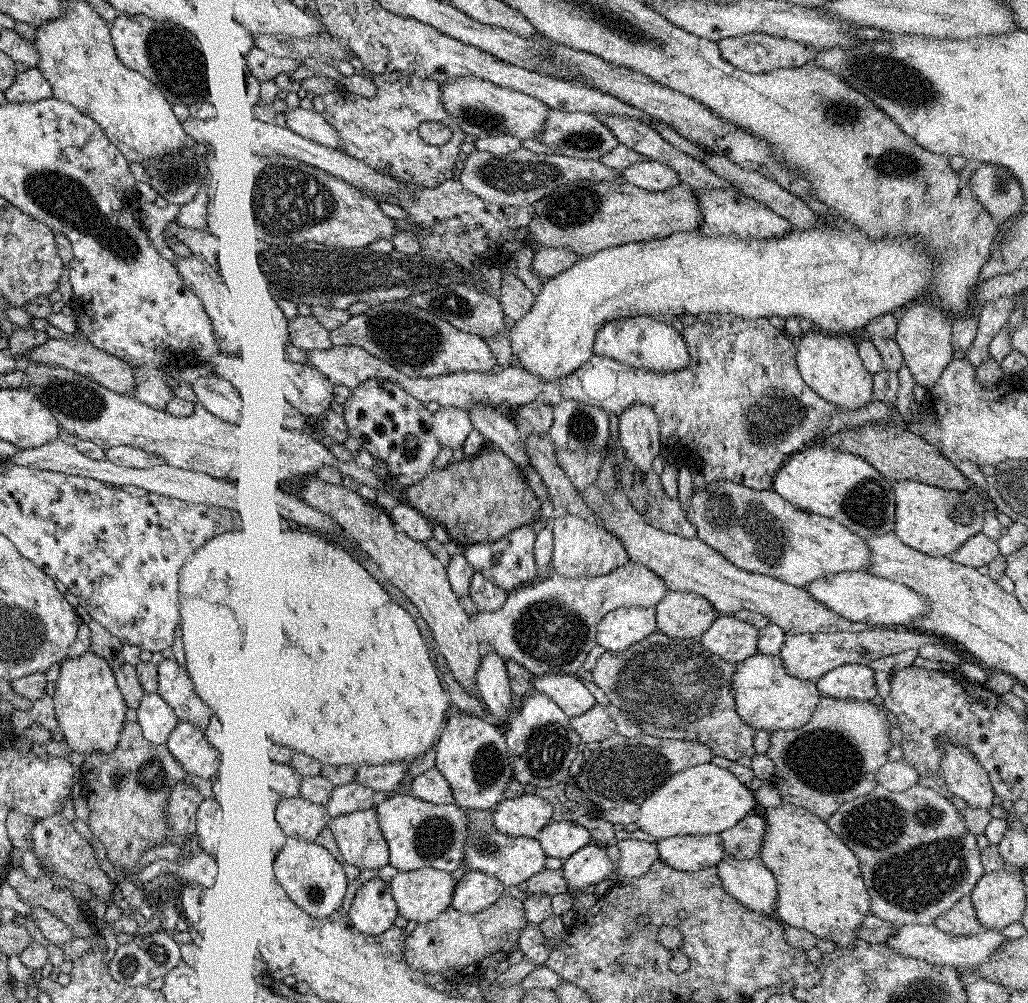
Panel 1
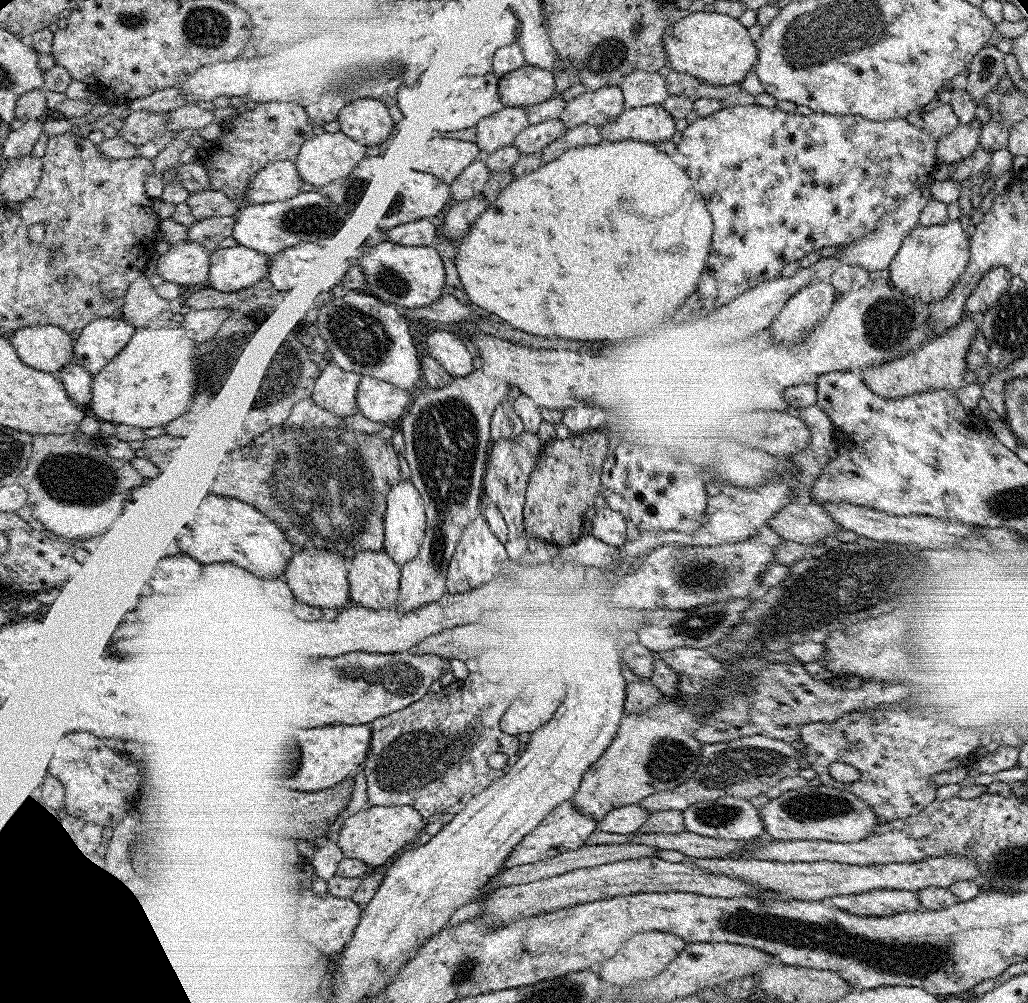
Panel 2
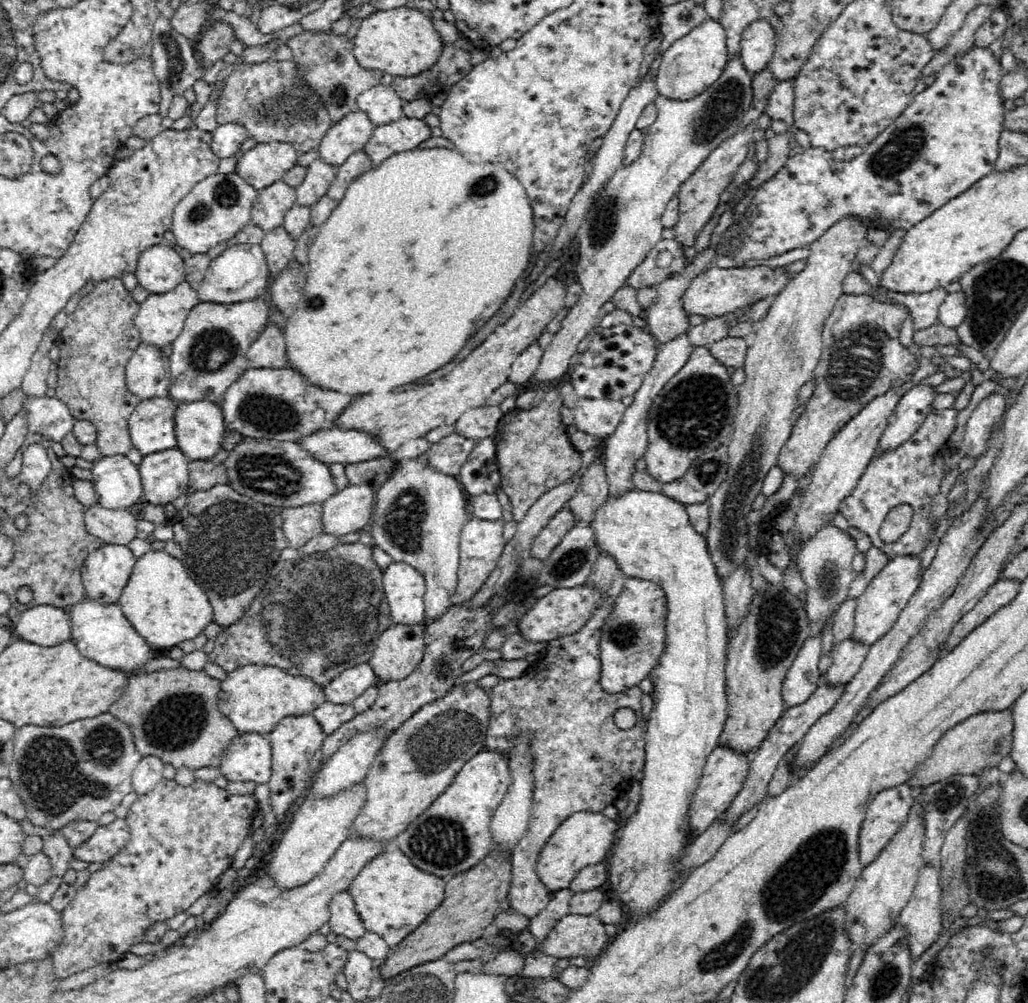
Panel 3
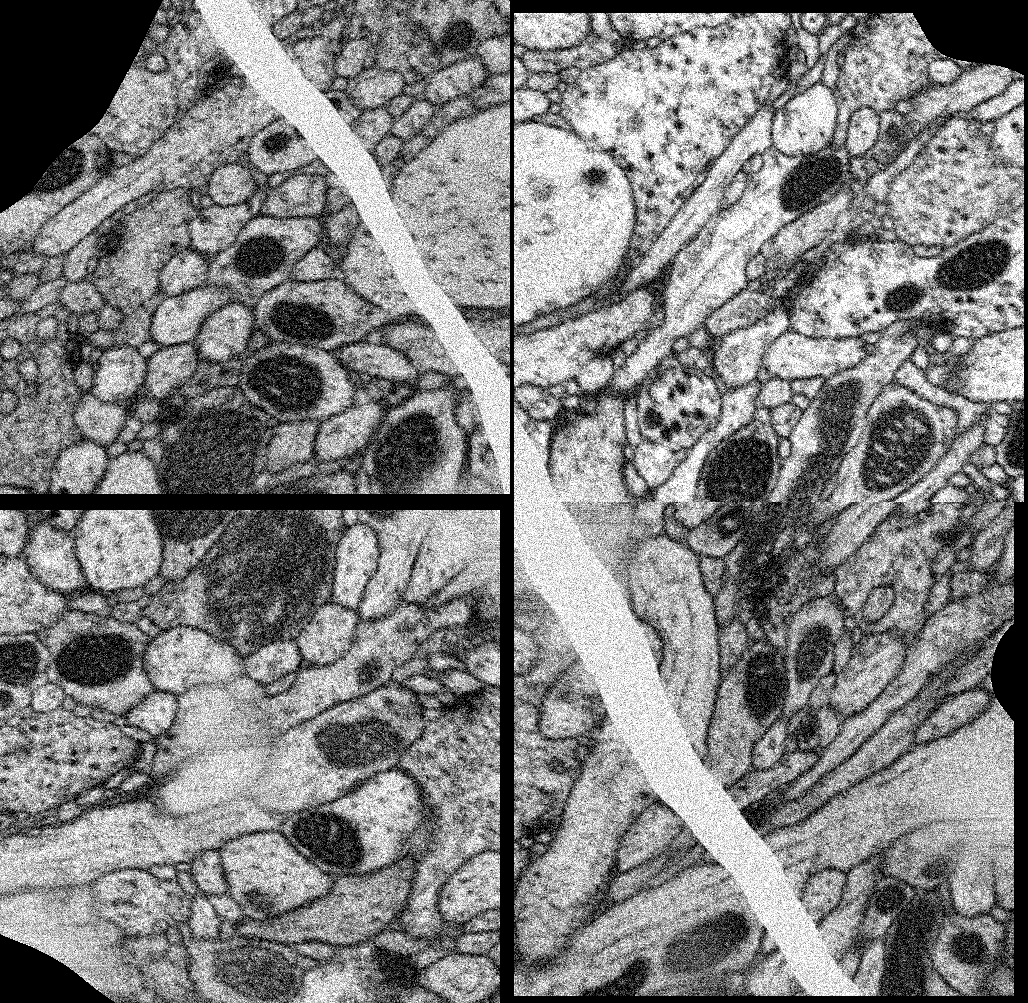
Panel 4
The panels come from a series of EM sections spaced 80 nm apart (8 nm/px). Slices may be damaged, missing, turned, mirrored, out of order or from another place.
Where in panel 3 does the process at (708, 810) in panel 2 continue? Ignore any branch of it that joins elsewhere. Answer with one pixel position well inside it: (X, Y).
(847, 657)

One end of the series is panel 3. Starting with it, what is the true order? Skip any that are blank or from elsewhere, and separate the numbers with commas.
3, 4, 1, 2

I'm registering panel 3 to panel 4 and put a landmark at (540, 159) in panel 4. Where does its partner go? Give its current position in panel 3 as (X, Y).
(432, 185)

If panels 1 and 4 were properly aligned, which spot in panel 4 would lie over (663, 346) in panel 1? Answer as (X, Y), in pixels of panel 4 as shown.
(569, 713)

